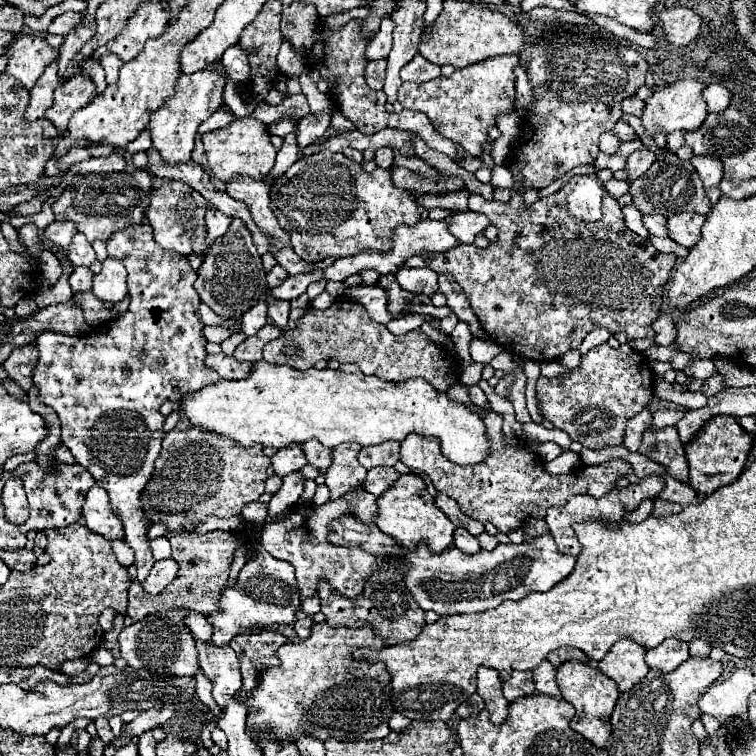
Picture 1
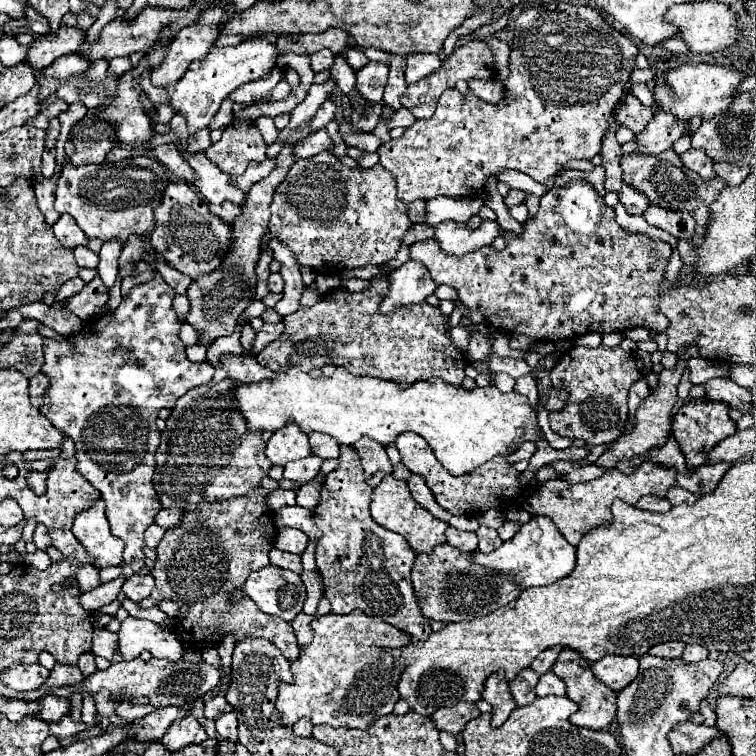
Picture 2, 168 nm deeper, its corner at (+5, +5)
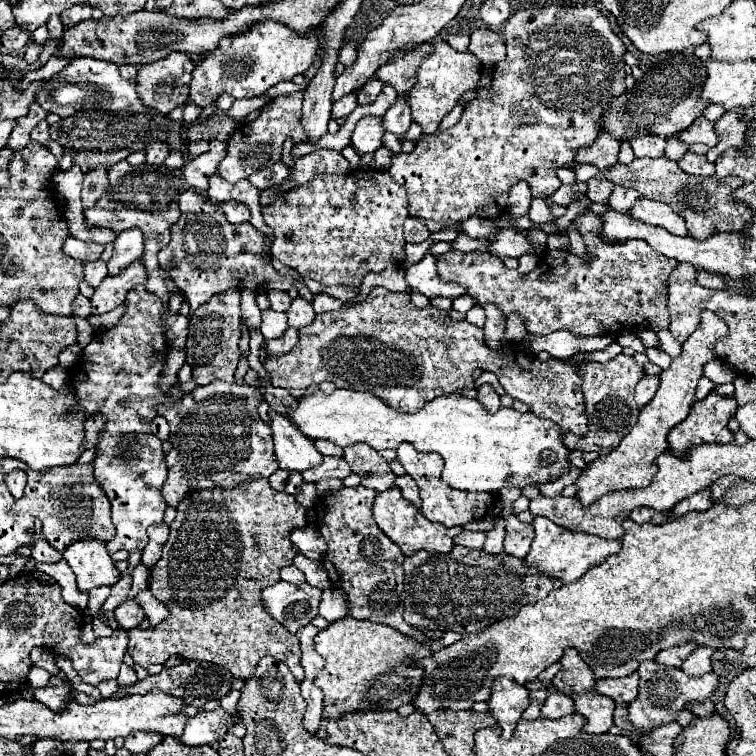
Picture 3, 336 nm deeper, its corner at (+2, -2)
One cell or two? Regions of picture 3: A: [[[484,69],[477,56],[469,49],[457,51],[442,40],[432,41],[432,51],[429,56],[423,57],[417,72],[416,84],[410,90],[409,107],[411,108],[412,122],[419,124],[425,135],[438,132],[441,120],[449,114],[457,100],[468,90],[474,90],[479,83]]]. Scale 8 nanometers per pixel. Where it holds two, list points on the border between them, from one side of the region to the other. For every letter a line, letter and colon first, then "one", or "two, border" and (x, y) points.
A: one

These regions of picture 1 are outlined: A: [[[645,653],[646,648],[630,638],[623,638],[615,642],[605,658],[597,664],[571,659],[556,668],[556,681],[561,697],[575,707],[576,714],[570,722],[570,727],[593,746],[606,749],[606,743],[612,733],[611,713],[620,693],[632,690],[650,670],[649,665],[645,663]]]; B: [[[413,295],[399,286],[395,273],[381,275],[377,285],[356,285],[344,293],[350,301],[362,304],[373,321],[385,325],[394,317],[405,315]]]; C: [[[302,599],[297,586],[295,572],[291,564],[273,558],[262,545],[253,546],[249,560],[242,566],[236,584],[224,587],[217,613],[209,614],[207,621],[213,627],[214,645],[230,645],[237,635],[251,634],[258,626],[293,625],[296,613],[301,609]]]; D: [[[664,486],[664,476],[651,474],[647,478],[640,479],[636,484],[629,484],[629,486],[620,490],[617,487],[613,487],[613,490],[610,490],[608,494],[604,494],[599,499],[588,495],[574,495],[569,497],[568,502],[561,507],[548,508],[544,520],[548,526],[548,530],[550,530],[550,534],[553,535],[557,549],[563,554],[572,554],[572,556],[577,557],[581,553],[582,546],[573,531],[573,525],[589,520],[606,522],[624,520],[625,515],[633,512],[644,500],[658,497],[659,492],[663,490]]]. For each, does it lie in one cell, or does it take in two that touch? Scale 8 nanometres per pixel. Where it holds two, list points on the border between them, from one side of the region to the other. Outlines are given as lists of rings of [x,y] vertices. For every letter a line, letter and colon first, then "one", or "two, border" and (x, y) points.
A: two, border (597, 664), (616, 683), (619, 693)
B: two, border (377, 285), (385, 291), (387, 295), (387, 310), (394, 316)
C: one
D: one

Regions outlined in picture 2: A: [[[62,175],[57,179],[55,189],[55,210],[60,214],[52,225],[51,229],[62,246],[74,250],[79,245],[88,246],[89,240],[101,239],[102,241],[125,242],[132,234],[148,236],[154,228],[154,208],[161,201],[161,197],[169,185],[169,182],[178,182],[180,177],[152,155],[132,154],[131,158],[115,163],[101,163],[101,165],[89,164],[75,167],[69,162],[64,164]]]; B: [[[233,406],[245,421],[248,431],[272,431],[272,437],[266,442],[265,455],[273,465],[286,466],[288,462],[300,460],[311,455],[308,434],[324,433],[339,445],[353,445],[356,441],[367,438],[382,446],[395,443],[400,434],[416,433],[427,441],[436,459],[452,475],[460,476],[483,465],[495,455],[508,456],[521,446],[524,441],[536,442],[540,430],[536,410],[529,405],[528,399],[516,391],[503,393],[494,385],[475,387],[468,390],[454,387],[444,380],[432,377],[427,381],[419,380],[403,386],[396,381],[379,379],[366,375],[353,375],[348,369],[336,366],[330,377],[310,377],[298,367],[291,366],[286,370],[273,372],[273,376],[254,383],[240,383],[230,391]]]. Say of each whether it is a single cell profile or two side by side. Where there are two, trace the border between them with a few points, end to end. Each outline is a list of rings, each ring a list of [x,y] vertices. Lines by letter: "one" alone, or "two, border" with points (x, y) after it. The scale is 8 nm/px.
A: two, border (60, 214), (66, 213), (69, 215), (88, 240)
B: two, border (273, 432), (288, 423), (294, 423), (307, 434)

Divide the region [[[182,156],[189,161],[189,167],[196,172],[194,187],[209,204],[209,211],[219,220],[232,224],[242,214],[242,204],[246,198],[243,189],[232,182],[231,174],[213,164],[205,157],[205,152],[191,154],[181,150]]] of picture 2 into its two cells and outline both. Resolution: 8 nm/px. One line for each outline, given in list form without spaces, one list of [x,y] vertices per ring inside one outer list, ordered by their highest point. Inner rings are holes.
[[[181,150],[182,156],[189,161],[189,167],[196,172],[194,187],[203,196],[207,204],[221,204],[224,202],[242,206],[246,198],[243,189],[232,182],[231,174],[213,164],[205,157],[205,152],[191,154],[187,150]]]
[[[224,202],[221,204],[209,204],[209,211],[219,217],[219,220],[224,221],[228,224],[232,224],[237,216],[242,214],[242,207],[238,205],[233,205],[229,202]]]

